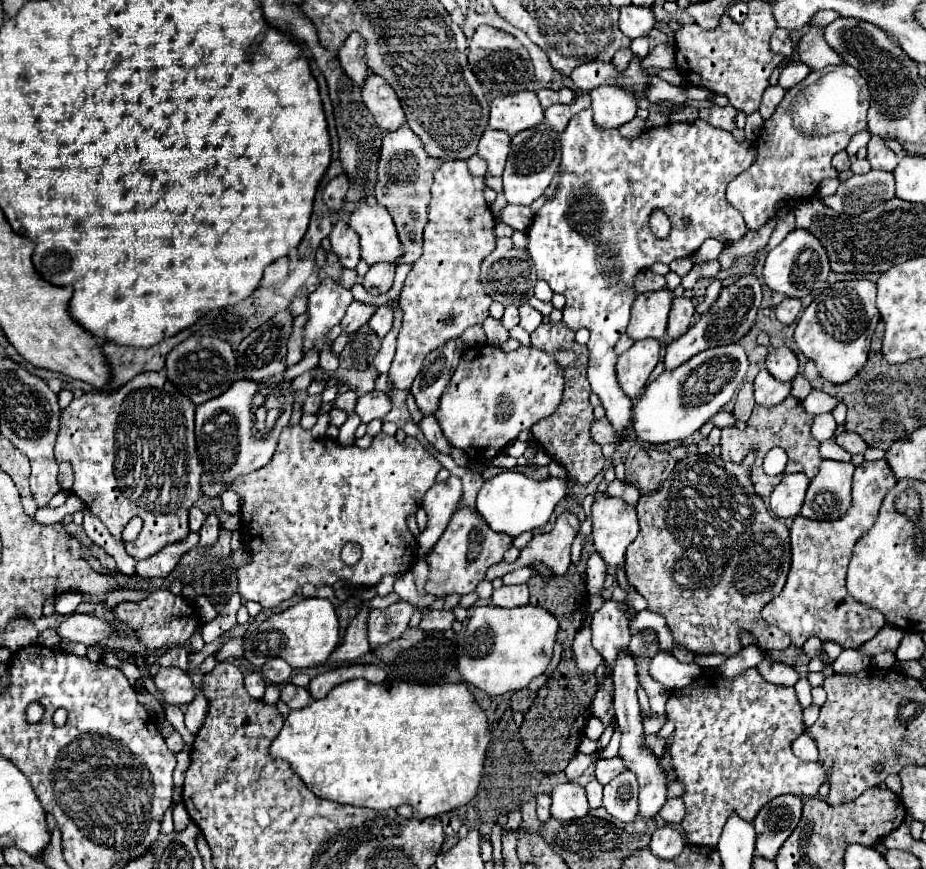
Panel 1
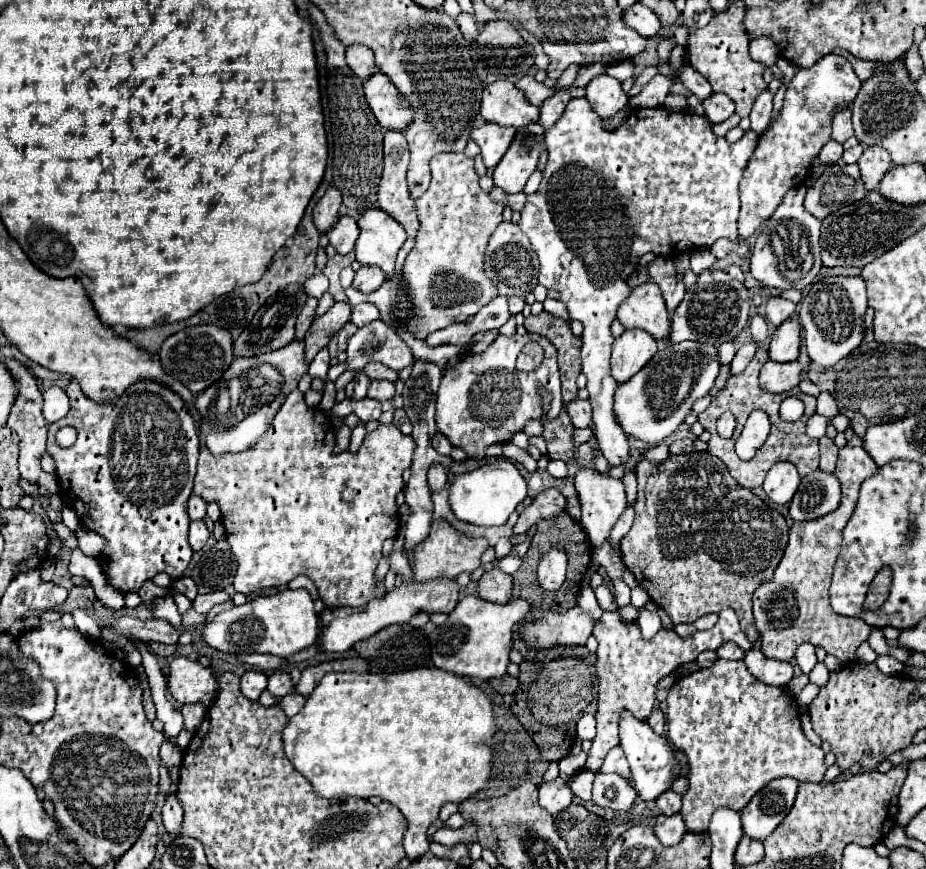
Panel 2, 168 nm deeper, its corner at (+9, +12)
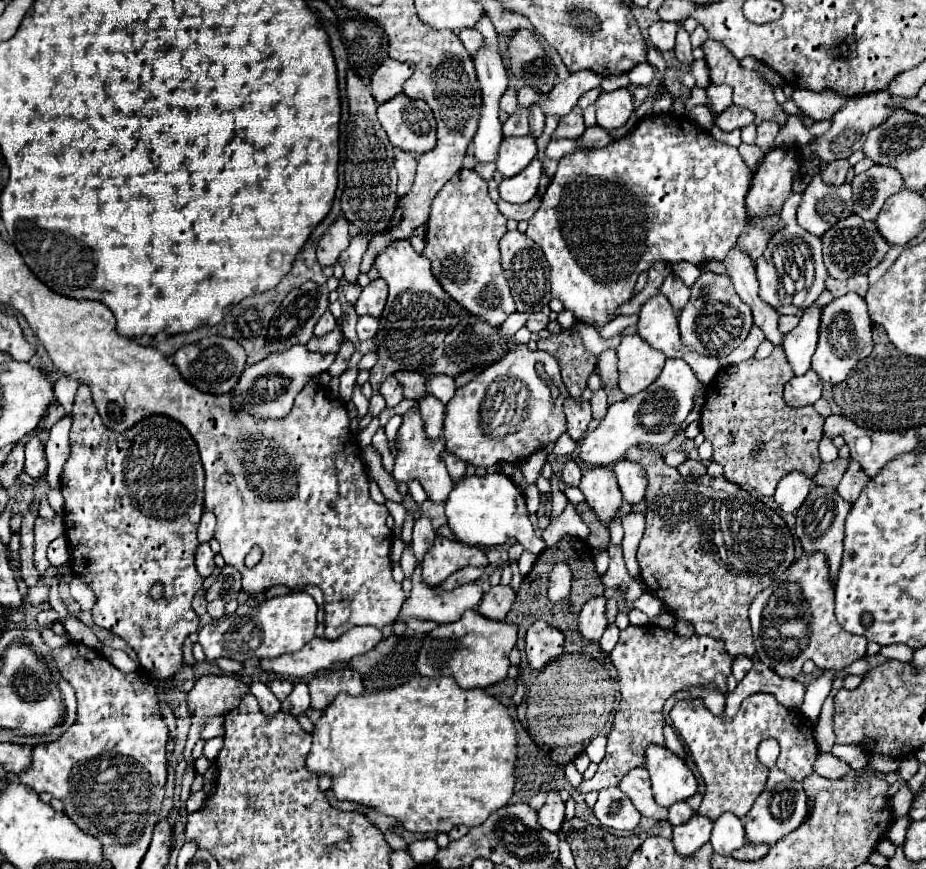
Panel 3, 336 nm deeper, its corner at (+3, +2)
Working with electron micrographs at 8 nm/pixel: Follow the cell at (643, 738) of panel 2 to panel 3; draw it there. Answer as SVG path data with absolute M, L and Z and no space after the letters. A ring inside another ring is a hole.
M647 745L643 767L649 771L657 805L669 807L697 793L697 779L681 757L667 747Z

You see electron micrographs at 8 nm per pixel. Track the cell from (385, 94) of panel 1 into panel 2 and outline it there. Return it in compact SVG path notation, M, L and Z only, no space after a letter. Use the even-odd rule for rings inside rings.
M375 73L363 83L363 89L367 103L383 129L403 131L413 123L415 113L409 101L399 93L387 75Z

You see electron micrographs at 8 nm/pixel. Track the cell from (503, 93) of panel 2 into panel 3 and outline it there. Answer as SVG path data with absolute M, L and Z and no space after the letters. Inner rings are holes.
M531 105L531 115L529 115L529 127L531 127L531 137L541 137L545 129L545 115L537 105Z

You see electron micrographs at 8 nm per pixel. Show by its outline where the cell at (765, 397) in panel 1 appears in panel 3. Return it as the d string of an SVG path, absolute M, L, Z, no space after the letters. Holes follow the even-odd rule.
M809 369L801 377L793 377L785 389L783 389L783 399L791 407L803 407L803 405L813 405L821 397L821 379L819 375Z

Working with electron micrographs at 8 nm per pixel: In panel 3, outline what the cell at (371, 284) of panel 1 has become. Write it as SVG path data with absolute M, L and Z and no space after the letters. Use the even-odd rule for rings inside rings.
M373 279L363 291L361 297L355 303L355 309L359 315L373 315L381 317L383 307L387 299L387 283L383 279Z

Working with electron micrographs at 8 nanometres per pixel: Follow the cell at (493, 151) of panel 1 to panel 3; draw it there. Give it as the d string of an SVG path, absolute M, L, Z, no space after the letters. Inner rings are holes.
M525 135L525 137L505 137L499 147L497 155L497 171L503 177L513 177L519 171L523 171L531 159L537 155L537 145L535 139Z

